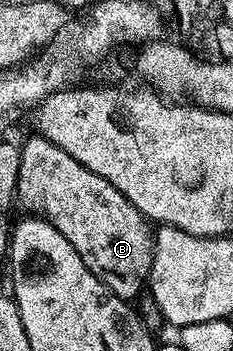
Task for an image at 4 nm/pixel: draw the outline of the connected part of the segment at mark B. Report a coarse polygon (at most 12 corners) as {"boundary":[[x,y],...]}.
{"boundary":[[37,134],[16,200],[127,302],[154,232],[112,182]]}

